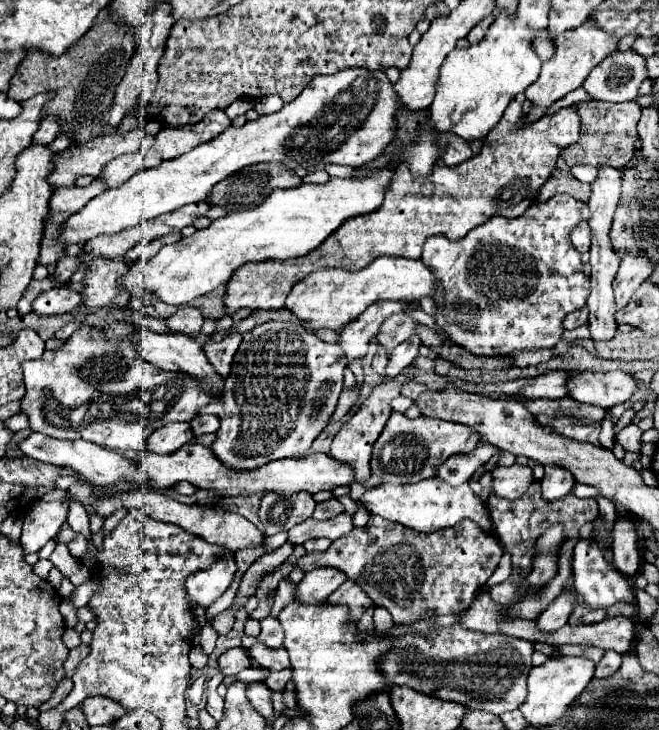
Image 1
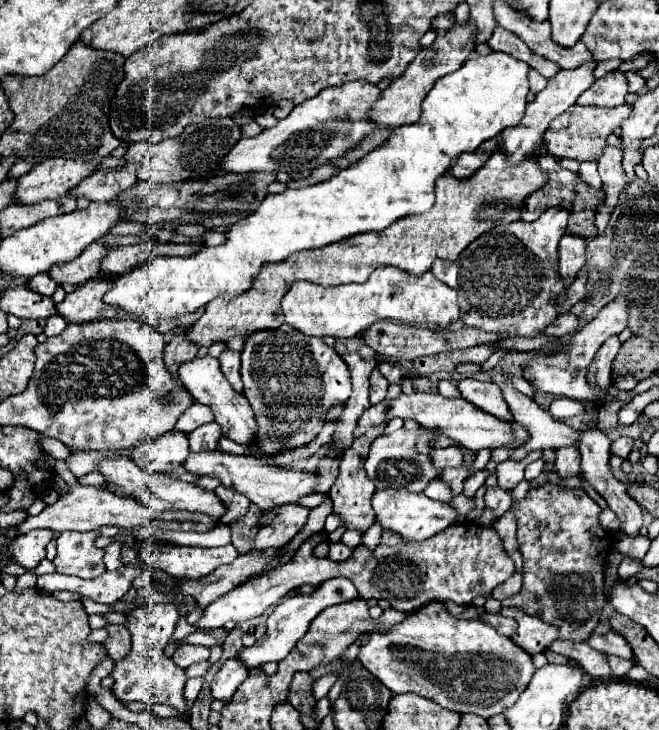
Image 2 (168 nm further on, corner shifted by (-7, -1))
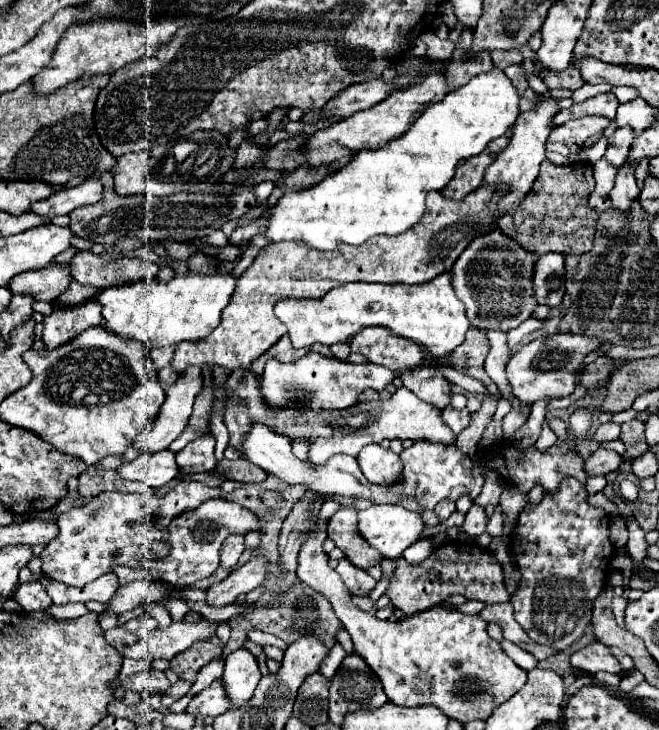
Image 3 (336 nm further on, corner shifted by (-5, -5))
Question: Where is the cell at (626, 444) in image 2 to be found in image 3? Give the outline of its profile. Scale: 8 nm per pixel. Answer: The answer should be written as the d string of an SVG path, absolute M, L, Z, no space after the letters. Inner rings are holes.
M598 448L598 450L592 452L592 456L586 460L584 472L586 472L588 476L602 476L602 474L608 474L608 472L618 470L620 464L622 464L622 456L620 456L618 452Z

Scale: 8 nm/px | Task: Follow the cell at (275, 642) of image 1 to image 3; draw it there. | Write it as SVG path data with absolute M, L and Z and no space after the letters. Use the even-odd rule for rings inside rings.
M240 648L228 654L222 682L224 682L226 696L230 700L230 708L240 708L242 704L246 704L252 698L260 678L262 674L258 662L248 650Z

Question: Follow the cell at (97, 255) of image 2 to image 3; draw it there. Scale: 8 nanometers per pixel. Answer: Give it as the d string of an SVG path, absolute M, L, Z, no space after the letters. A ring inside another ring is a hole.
M52 264L44 270L32 270L28 274L18 274L12 278L12 294L32 294L34 300L54 302L66 286L72 282L68 264Z

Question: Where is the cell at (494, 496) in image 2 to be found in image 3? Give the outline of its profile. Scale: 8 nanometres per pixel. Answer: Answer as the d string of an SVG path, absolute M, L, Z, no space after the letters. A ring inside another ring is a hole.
M472 504L472 508L470 508L468 514L466 514L466 520L464 520L464 524L462 524L460 528L462 528L462 532L478 538L480 534L486 532L486 522L488 522L488 520L486 520L484 508L480 508L478 504Z

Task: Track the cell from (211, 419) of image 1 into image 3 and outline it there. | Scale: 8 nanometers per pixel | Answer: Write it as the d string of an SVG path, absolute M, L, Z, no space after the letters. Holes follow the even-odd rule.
M204 434L196 440L192 440L190 444L186 444L186 448L182 448L176 454L176 464L184 474L196 474L196 472L210 472L216 468L216 458L214 458L214 436L212 434Z

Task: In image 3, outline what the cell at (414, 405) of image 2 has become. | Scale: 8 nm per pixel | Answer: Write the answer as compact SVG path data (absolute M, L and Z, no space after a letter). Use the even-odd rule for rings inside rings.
M234 370L226 384L224 384L226 394L236 394L240 400L246 402L248 414L252 422L264 422L270 430L276 430L276 434L284 434L290 442L296 440L306 440L310 442L308 450L308 460L312 464L324 464L328 462L330 456L334 454L350 454L358 456L358 452L366 444L380 444L382 440L406 440L406 438L420 438L420 440L430 440L430 442L454 442L456 436L448 426L442 422L440 410L432 408L424 400L420 400L416 394L412 394L408 388L400 386L390 400L376 400L376 402L358 402L350 406L348 410L332 410L332 412L318 412L318 414L302 414L294 416L286 412L272 412L262 394L260 394L260 382L252 378L250 370Z

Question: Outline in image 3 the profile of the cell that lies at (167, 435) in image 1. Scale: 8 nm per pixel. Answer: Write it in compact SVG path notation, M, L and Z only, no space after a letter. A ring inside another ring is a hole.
M162 450L156 454L142 454L136 460L122 464L118 468L118 474L124 480L138 480L150 488L160 488L178 476L174 456L176 454L170 450Z

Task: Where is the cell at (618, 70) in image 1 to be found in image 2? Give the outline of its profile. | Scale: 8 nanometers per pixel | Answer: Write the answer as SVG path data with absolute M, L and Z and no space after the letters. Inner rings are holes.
M614 70L598 78L584 94L578 96L582 106L620 106L628 94L628 80L624 72Z

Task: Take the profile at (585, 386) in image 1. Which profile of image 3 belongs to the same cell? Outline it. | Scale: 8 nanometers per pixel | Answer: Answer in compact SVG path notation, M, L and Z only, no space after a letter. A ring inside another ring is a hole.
M554 334L554 336L538 338L524 344L506 362L506 378L510 384L512 396L518 398L520 402L534 404L536 400L546 398L546 396L562 398L562 396L572 394L576 388L576 382L574 382L576 368L598 346L600 346L598 338L588 338L580 334Z

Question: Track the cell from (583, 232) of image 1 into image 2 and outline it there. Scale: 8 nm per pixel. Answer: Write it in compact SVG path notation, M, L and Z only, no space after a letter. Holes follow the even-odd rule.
M566 234L562 240L560 240L560 246L558 246L558 264L560 264L560 272L562 272L562 278L566 278L564 282L574 282L576 278L576 272L584 266L586 262L586 248L588 248L588 242L586 238L578 238L576 234Z

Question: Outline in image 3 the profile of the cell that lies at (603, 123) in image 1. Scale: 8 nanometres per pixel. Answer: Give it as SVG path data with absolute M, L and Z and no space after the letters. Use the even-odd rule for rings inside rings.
M584 116L578 120L568 120L566 124L552 130L546 142L546 150L558 152L562 156L570 156L582 148L582 144L594 136L602 134L608 126L608 118L602 116Z

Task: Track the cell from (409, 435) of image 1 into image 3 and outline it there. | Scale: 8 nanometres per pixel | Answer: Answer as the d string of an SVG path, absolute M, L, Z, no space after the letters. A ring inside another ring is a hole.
M378 444L364 446L364 450L358 454L358 464L366 480L374 484L394 484L402 470L400 456Z

